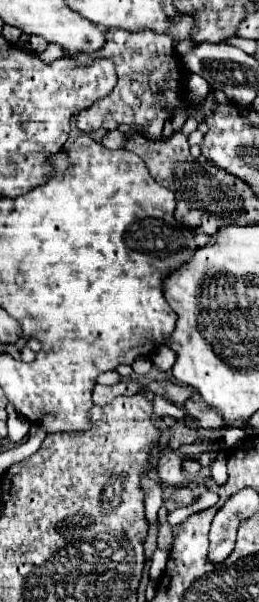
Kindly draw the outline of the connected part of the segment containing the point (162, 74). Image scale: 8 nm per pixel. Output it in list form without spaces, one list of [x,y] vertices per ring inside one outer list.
[[[109,30],[105,50],[101,56],[107,56],[115,62],[117,68],[117,84],[105,96],[93,102],[93,106],[81,110],[77,114],[77,126],[83,132],[99,130],[107,116],[115,118],[117,124],[129,124],[143,128],[141,134],[153,140],[161,138],[161,130],[165,120],[171,118],[177,104],[181,104],[185,78],[183,78],[183,64],[177,54],[173,54],[173,40],[167,34],[153,34],[151,30],[143,30],[139,34],[127,30]]]

